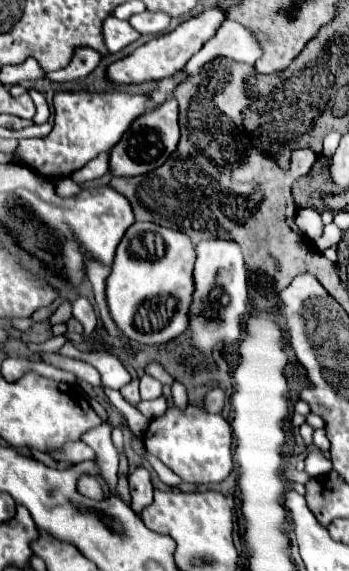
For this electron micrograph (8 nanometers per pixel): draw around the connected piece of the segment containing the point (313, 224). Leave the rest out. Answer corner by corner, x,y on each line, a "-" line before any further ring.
299,209
297,217
295,217
295,223
311,241
317,239
321,235
321,231
323,231
321,215
315,209

